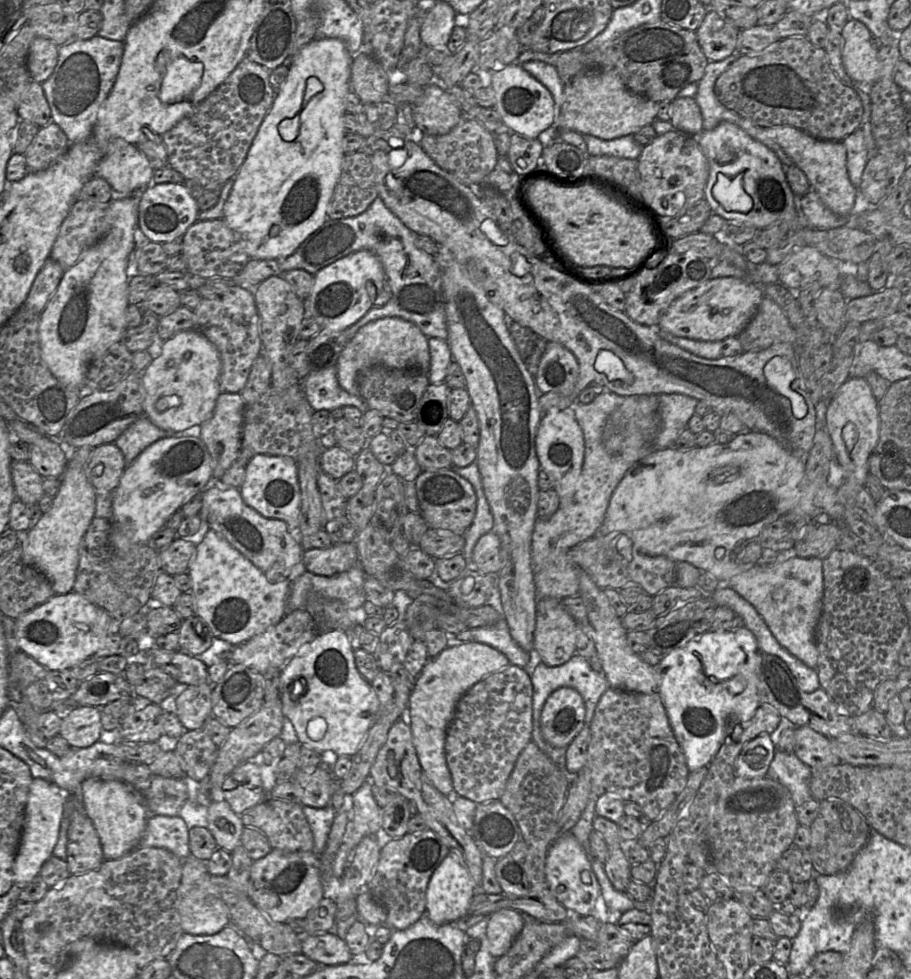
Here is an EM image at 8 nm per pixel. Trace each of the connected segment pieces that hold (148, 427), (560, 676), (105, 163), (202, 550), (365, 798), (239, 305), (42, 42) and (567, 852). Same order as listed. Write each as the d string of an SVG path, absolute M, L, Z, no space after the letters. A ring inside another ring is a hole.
M141 416L117 438L115 444L124 455L126 469L148 446L161 438L182 436L200 438L200 434L199 425L174 433L158 428L147 417Z
M574 655L568 662L560 666L548 666L540 662L532 671L533 684L533 731L532 740L546 753L562 770L566 771L567 747L555 747L549 744L541 731L541 714L548 697L558 688L571 687L576 689L583 697L586 706L585 724L591 725L596 707L602 695L610 688L609 681L603 672L593 670L589 661L579 655Z
M121 138L110 142L106 155L95 169L95 175L110 184L113 200L137 195L153 182L153 172L147 156Z
M211 529L197 545L188 574L192 581L190 592L195 601L195 615L209 626L215 638L233 646L276 625L287 614L291 582L288 579L269 582L264 572Z
M371 776L353 794L353 822L348 822L342 843L332 864L333 875L341 878L346 867L352 862L354 850L360 841L373 836L377 841L383 839L383 809L381 809L372 793Z
M234 285L219 298L202 298L193 311L196 315L195 329L203 334L220 354L221 392L240 393L247 382L253 363L263 352L259 334L259 316L253 292Z
M36 36L29 48L27 68L32 80L43 83L53 73L58 62L58 48L53 41Z
M571 831L558 837L550 846L545 863L545 877L551 893L569 913L592 915L597 899L601 896L601 888L586 850ZM583 871L589 873L591 879L589 884L581 880Z

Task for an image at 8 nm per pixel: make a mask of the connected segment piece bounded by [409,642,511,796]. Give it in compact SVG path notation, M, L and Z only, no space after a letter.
M465 642L446 647L434 658L429 657L422 672L415 679L409 698L413 746L426 779L446 796L454 795L452 775L445 754L445 741L457 703L473 685L509 664L509 659L493 647L480 642Z

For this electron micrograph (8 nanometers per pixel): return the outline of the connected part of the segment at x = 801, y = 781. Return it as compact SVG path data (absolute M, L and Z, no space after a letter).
M777 749L767 776L788 788L796 806L814 799L810 791L812 768L802 762L795 753Z

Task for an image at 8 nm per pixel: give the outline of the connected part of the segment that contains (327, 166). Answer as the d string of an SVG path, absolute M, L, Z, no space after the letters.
M319 38L314 39L305 45L297 54L295 54L287 67L289 73L286 80L276 93L274 103L264 118L259 131L249 149L247 157L236 174L236 180L233 184L227 201L224 204L224 217L227 222L241 238L243 248L250 259L278 259L285 258L293 254L297 248L328 219L328 206L334 194L335 187L342 173L342 163L346 156L343 149L343 139L347 130L344 125L345 99L351 89L351 64L352 54L349 52L346 44L337 38Z

